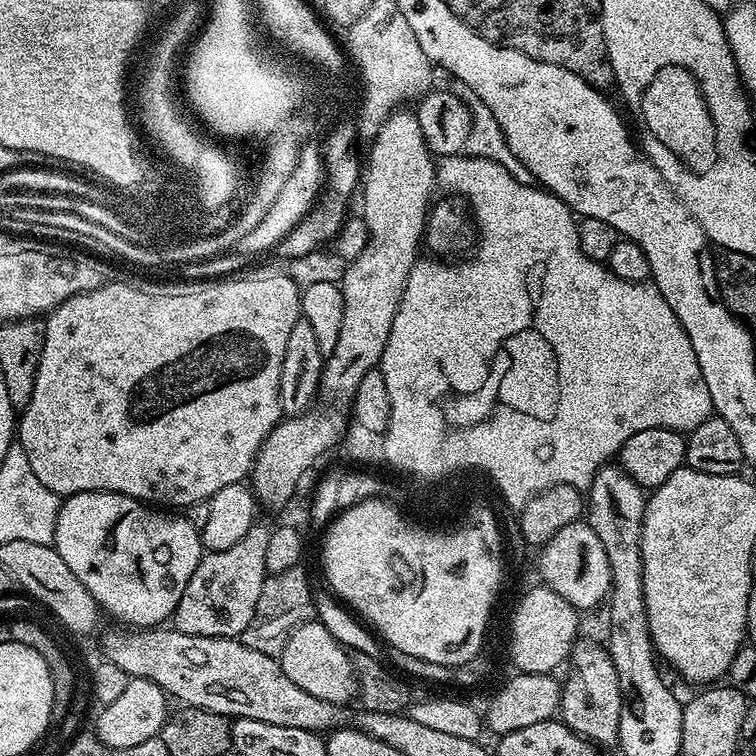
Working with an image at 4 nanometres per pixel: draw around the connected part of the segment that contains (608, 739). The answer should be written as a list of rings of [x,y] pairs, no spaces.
[[[577,639],[572,648],[570,664],[573,664],[573,668],[569,670],[568,677],[562,680],[559,719],[564,721],[567,728],[597,746],[615,745],[620,739],[618,722],[624,696],[620,692],[616,667],[612,664],[607,647],[592,640]]]

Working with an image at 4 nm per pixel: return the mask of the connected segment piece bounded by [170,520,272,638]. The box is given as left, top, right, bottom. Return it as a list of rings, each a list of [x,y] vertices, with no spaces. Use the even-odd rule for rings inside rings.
[[[258,520],[252,524],[246,538],[230,546],[230,550],[205,551],[198,562],[198,570],[194,570],[190,582],[186,582],[186,590],[182,590],[182,598],[178,598],[176,611],[170,617],[176,631],[214,638],[243,637],[246,626],[250,626],[250,618],[254,618],[258,594],[262,594],[271,529],[270,524]]]

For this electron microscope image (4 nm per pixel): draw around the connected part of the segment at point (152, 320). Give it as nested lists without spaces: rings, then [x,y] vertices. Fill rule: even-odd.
[[[283,274],[269,275],[263,280],[243,280],[233,275],[231,278],[196,278],[193,284],[115,284],[109,282],[93,292],[83,292],[66,302],[62,302],[47,317],[44,326],[44,345],[42,346],[42,362],[38,362],[38,374],[34,380],[34,394],[30,394],[30,402],[18,416],[18,442],[22,450],[26,450],[26,458],[30,458],[30,470],[46,490],[55,496],[67,498],[79,492],[117,492],[135,500],[143,500],[149,506],[167,506],[172,510],[189,508],[194,502],[209,500],[222,486],[241,483],[251,473],[258,450],[262,442],[274,430],[274,426],[282,419],[280,410],[280,379],[282,378],[282,358],[286,358],[286,341],[290,330],[294,330],[294,322],[301,319],[300,293],[302,288]]]

